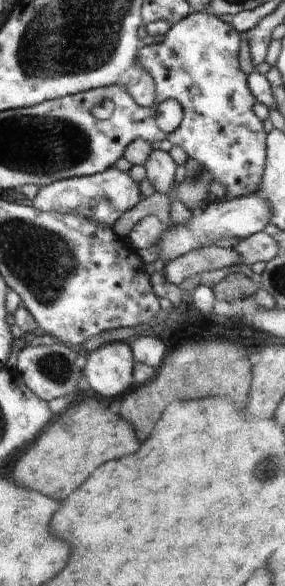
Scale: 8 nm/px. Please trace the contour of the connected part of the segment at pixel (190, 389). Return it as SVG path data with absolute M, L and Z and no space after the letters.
M207 340L207 342L183 342L171 354L167 354L163 364L149 383L134 386L115 405L116 411L139 430L139 438L147 440L153 426L161 420L163 412L177 401L188 401L215 395L231 398L237 406L245 406L250 398L253 378L253 362L249 362L247 352L241 344L229 340Z

